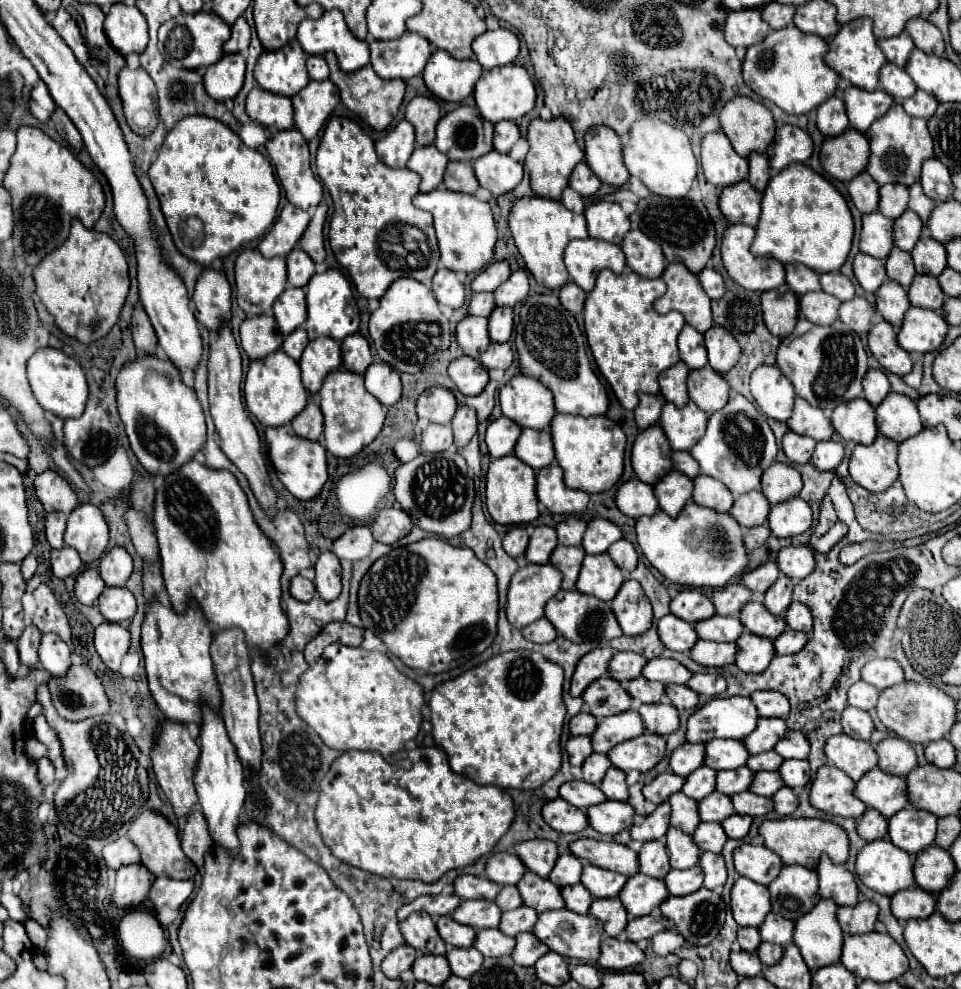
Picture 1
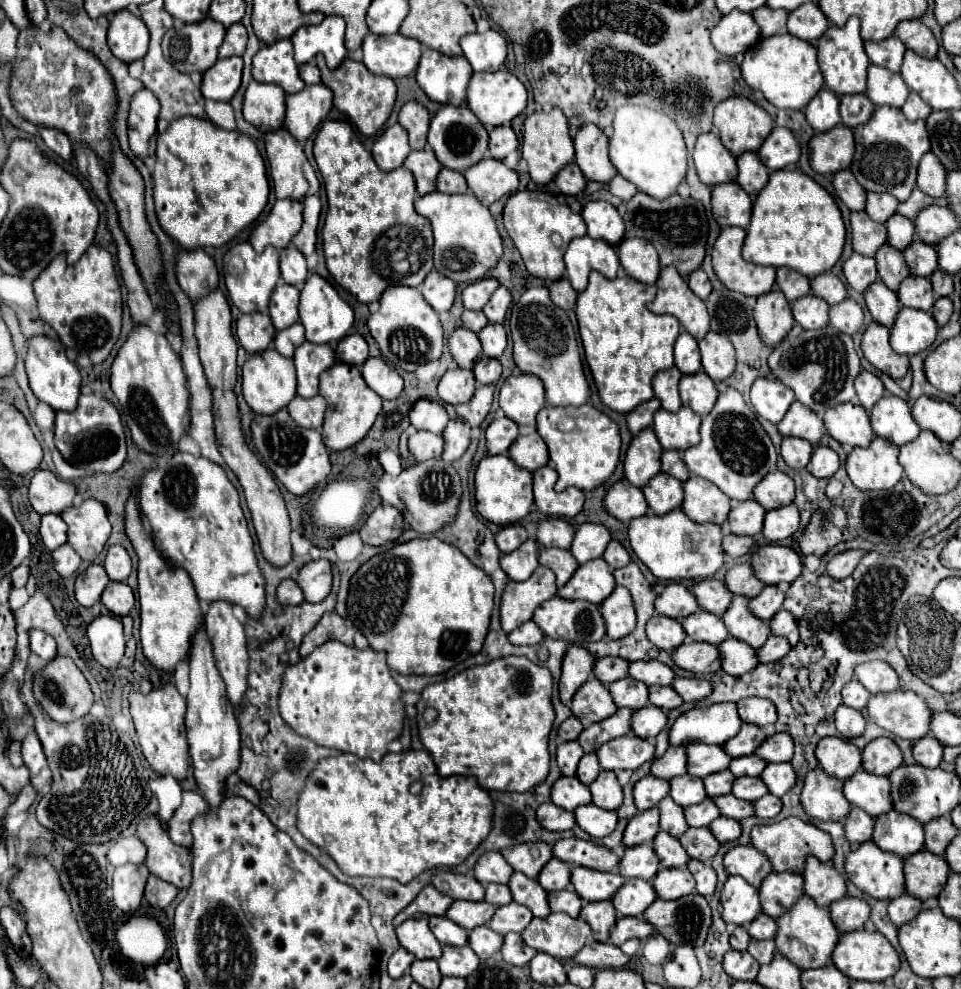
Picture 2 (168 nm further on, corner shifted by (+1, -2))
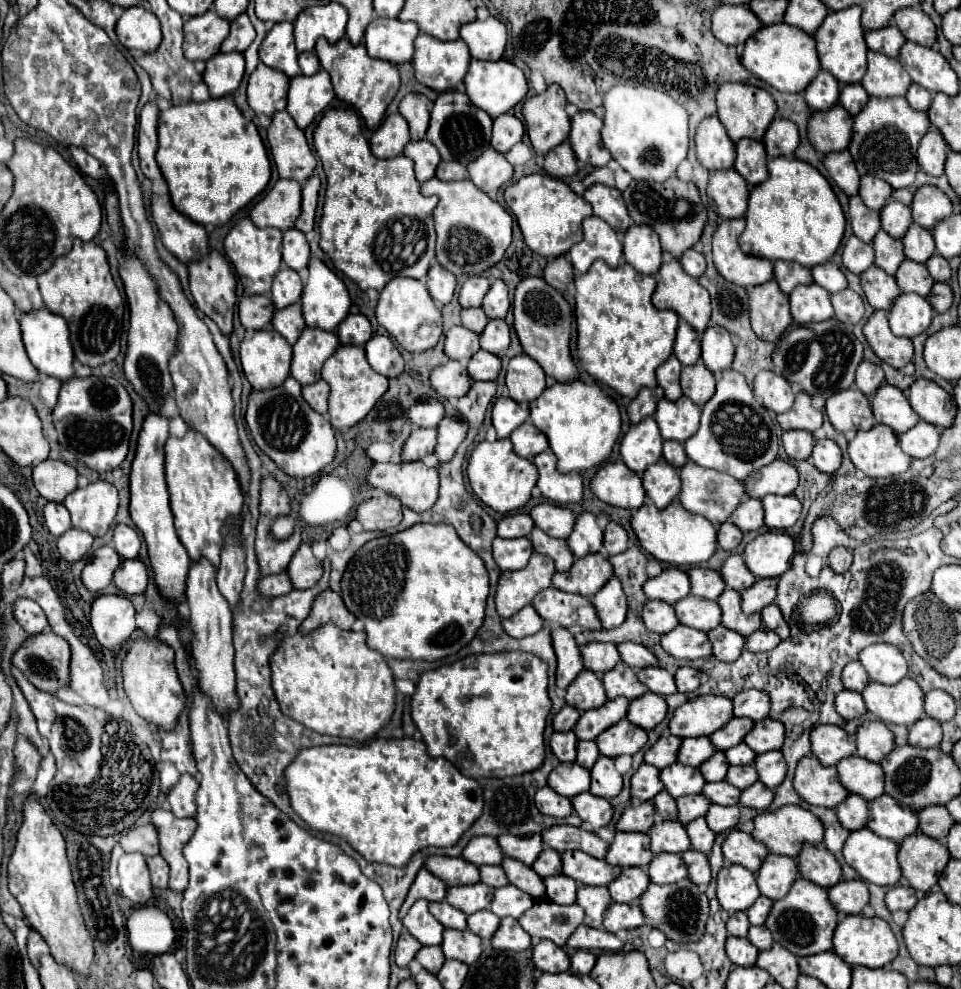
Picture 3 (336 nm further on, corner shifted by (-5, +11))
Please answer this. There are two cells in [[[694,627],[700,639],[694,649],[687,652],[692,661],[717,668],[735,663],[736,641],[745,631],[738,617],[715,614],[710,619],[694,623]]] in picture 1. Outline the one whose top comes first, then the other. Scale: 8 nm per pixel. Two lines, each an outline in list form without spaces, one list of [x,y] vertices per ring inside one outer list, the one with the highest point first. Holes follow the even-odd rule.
[[[719,614],[694,623],[694,627],[700,639],[717,642],[736,642],[745,631],[738,617]]]
[[[698,639],[694,649],[688,651],[687,654],[699,665],[720,668],[735,663],[737,645],[736,642]]]

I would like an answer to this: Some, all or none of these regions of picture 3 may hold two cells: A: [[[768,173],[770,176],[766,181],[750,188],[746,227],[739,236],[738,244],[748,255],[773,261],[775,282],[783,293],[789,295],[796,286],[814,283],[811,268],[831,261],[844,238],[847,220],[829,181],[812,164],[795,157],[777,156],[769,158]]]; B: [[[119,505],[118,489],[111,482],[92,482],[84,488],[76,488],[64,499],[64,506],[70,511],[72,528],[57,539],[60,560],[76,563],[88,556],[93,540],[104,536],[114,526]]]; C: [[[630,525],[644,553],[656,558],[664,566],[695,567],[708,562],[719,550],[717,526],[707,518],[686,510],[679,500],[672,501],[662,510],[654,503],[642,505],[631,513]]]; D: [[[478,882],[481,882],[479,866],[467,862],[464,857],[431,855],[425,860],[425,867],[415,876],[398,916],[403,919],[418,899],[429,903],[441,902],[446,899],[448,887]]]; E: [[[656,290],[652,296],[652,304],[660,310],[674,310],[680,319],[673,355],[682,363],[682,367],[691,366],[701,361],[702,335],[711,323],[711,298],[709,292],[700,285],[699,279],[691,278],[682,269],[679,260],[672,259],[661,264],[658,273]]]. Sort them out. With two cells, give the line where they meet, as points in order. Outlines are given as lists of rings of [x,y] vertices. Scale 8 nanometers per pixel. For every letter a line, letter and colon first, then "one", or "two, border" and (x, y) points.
A: two, border (773, 261), (778, 259), (796, 261), (810, 269)
B: two, border (72, 527), (82, 529), (94, 538)
C: one
D: two, border (424, 867), (436, 876), (448, 886)
E: two, border (680, 320), (684, 320), (701, 335)

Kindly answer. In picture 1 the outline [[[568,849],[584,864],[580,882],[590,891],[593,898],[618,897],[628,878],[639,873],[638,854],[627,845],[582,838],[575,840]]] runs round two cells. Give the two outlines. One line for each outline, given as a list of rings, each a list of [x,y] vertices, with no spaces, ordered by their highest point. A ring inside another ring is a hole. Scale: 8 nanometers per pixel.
[[[582,838],[575,840],[568,849],[582,864],[622,873],[628,878],[639,873],[638,854],[627,845]]]
[[[584,864],[580,877],[581,884],[585,885],[593,898],[618,897],[627,880],[628,877],[622,873],[601,869],[591,864]]]

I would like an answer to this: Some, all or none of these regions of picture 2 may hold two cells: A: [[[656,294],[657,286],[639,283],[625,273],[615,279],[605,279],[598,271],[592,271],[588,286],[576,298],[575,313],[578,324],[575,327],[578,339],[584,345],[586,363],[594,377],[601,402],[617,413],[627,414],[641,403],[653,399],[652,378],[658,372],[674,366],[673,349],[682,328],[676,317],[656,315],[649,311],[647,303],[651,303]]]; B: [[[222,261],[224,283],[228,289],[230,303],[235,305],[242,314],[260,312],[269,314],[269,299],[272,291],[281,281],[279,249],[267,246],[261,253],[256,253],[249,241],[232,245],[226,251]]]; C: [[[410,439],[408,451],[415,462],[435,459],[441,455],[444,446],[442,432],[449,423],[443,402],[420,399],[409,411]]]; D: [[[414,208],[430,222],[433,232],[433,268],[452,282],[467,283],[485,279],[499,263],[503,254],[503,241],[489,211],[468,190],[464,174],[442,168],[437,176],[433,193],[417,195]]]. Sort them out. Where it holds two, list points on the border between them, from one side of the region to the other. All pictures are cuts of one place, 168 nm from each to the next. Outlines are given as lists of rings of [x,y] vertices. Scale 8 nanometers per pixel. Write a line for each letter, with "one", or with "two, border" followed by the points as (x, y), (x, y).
A: one
B: one
C: two, border (412, 431), (421, 429), (440, 435)
D: two, border (436, 190), (448, 193), (463, 193), (468, 190)

